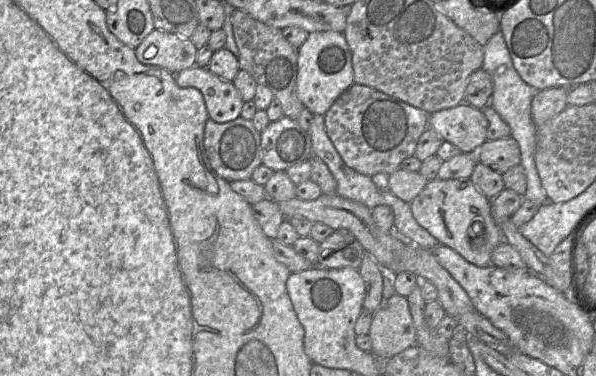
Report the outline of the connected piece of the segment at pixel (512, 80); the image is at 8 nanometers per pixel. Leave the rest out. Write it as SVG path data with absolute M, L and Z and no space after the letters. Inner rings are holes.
M499 30L489 41L483 46L483 63L482 69L485 70L492 79L493 92L489 105L501 116L501 118L509 125L511 129L511 137L519 144L521 151L521 165L523 166L527 178L527 187L524 199L542 205L548 200L546 191L542 187L535 165L536 151L536 125L531 115L531 103L537 92L532 86L528 85L516 71L509 50L507 48L502 32Z

